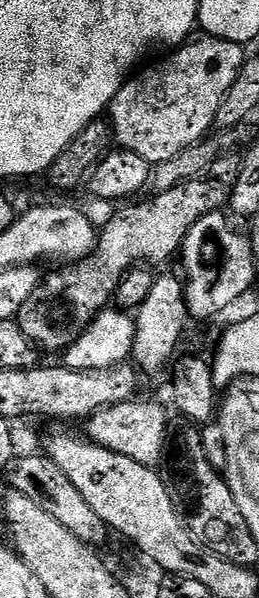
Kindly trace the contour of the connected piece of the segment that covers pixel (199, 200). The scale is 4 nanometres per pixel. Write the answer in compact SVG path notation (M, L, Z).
M237 154L225 155L216 160L201 179L157 192L153 196L155 199L143 198L119 206L122 208L107 221L106 228L103 231L101 228L91 254L77 263L63 266L63 271L54 271L39 282L16 316L18 327L35 348L43 352L65 352L88 324L111 306L116 289L130 268L162 263L173 255L175 258L182 250L184 237L188 237L188 229L192 229L200 217L222 211L229 204L241 164Z

